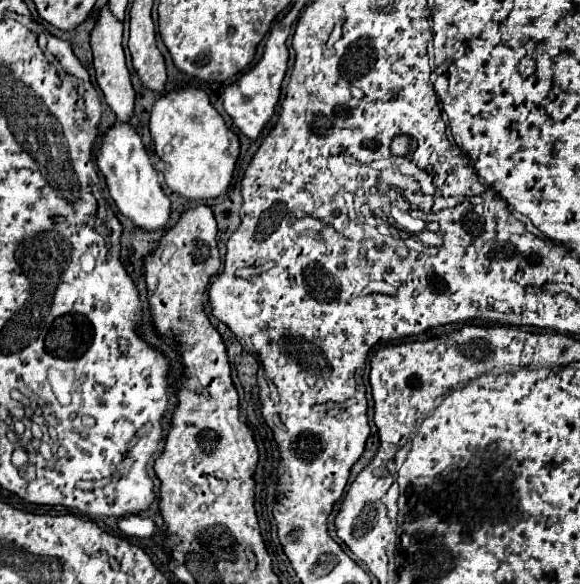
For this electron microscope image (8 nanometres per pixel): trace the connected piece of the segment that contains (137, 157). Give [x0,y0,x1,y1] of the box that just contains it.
[95,121,171,231]

